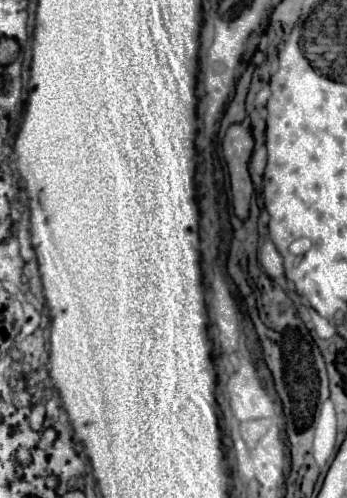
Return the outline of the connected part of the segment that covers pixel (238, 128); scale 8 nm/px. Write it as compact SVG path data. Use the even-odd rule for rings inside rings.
M230 125L230 129L226 131L226 137L222 141L222 149L224 149L228 173L230 173L234 213L238 219L248 217L250 197L254 193L254 185L248 175L252 147L254 147L254 139L252 139L250 129L246 129L242 125Z

